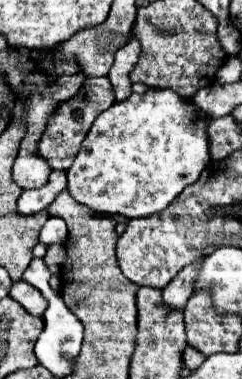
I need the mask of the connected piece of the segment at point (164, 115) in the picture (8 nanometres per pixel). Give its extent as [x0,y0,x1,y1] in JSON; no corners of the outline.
[67,89,211,219]

